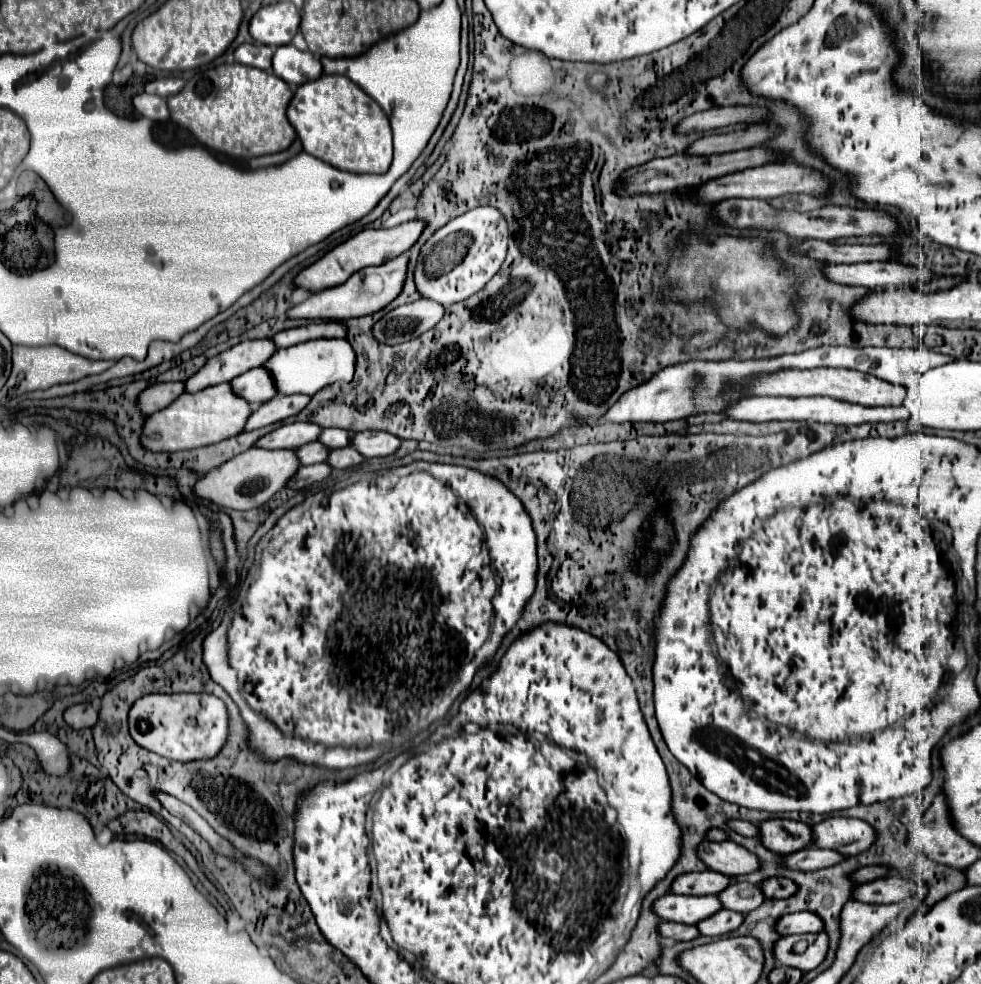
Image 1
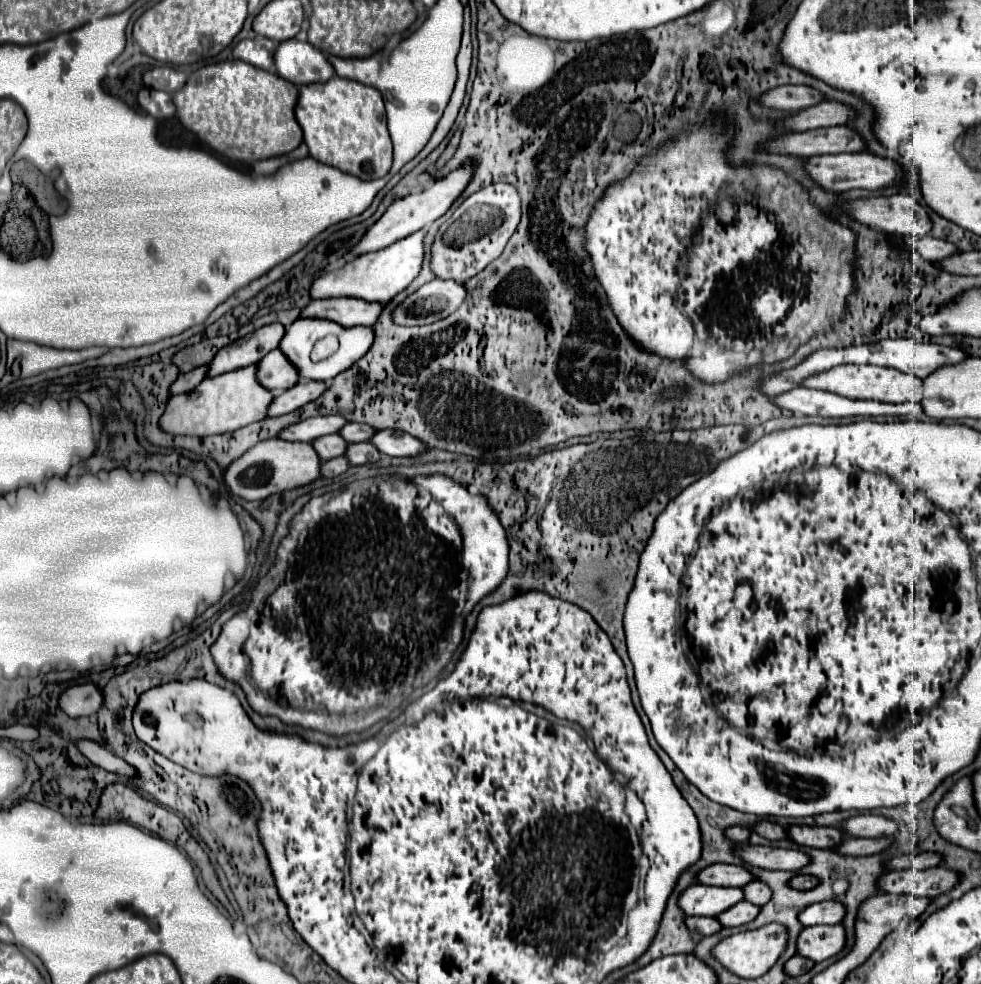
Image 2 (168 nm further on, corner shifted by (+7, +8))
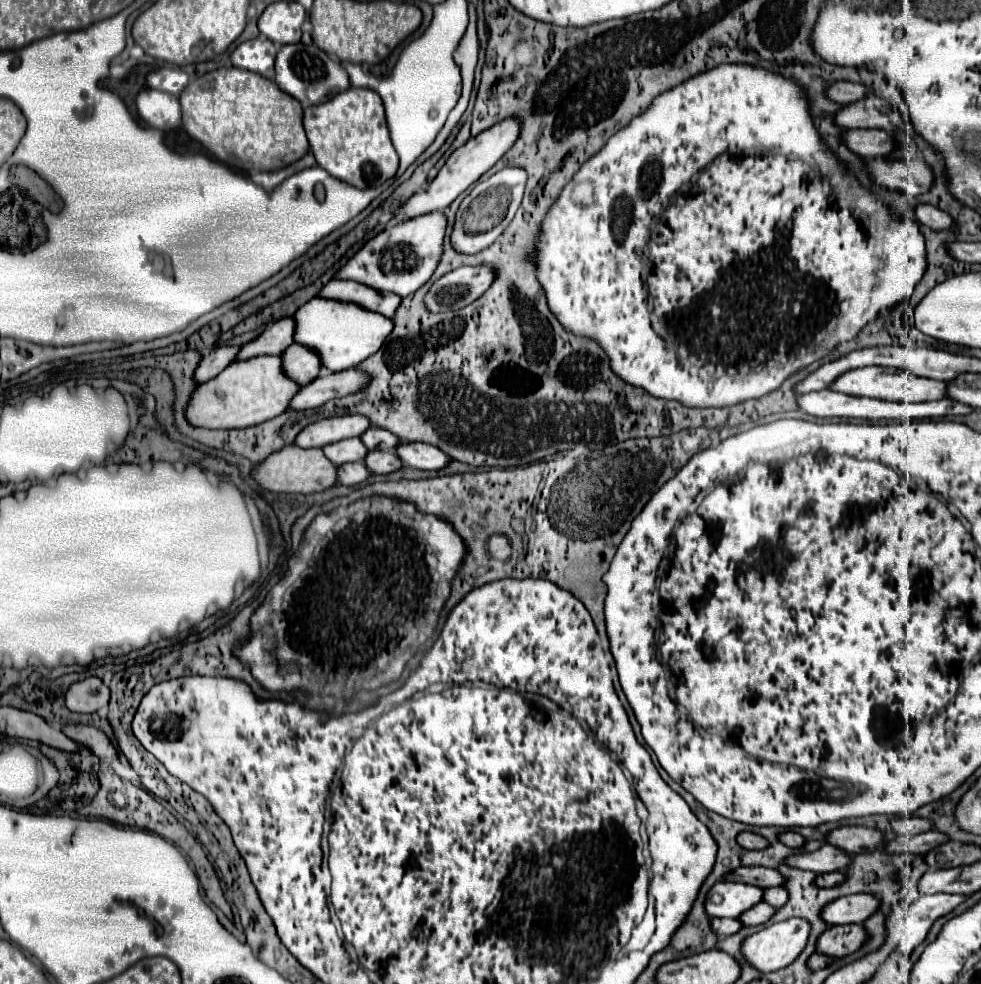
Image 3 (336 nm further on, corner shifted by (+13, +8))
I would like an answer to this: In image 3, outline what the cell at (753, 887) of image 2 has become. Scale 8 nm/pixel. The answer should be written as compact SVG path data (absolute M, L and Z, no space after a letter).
M776 886L776 888L766 888L764 890L764 902L768 902L770 906L774 908L780 908L788 898L788 892L782 888L782 886Z

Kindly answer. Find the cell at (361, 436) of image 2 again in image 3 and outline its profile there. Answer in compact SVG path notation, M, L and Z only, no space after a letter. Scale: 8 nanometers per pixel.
M370 426L362 436L360 440L364 442L364 446L368 450L394 450L398 446L398 438L394 434L390 434L388 430L382 430L382 428L376 428L376 426Z

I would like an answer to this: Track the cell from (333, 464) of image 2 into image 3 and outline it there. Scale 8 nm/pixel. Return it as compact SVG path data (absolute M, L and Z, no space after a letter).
M346 462L342 466L338 466L338 478L340 478L340 484L346 484L346 486L354 486L354 484L360 484L368 478L368 468L362 464L362 462Z

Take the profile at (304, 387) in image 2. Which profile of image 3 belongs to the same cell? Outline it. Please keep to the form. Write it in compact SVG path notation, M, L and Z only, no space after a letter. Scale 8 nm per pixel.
M356 368L332 372L332 374L320 374L310 384L302 386L296 396L290 400L288 410L308 410L318 408L324 402L332 398L342 398L348 394L354 394L356 390L364 388L368 384L366 374L362 374Z

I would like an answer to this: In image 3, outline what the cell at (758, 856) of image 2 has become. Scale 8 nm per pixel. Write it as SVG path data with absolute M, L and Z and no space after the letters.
M824 844L816 852L792 854L784 860L784 864L792 866L792 868L812 870L816 874L824 874L824 872L834 872L834 870L844 870L844 866L848 866L848 858L850 858L850 854L846 854L844 850L838 850L830 844Z

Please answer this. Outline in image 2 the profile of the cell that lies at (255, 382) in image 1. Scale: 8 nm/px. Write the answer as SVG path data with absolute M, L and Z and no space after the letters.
M272 350L258 362L258 382L270 388L274 394L280 394L292 388L298 382L298 370L282 354L282 350Z

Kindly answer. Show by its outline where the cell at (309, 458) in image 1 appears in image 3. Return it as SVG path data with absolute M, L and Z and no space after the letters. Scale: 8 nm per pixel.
M348 438L348 440L340 440L336 444L324 446L322 452L332 464L340 466L346 462L364 460L364 454L368 454L368 448L360 442L360 438Z

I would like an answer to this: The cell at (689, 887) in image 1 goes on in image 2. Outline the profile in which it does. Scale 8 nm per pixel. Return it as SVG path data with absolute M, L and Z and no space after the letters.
M712 864L700 872L700 882L710 884L710 886L744 888L752 880L756 880L752 872L748 872L744 866L734 866L734 864Z

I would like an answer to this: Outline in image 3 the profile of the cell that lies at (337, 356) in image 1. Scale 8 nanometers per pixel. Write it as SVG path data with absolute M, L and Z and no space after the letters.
M312 298L302 308L298 308L294 318L296 318L294 342L314 350L320 358L322 368L330 372L354 368L364 358L374 354L382 346L384 338L392 332L390 318L384 318L382 314L372 314L370 310L360 310L360 306L326 302L324 298Z

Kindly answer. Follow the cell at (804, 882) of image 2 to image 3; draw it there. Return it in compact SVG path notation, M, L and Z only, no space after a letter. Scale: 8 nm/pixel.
M830 872L830 874L820 874L816 876L816 886L836 886L844 880L844 874L842 872Z

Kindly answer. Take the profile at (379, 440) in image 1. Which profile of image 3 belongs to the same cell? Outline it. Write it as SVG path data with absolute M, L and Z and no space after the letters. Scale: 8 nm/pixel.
M400 442L396 446L396 456L404 466L420 468L420 470L440 470L450 460L436 446L424 442Z

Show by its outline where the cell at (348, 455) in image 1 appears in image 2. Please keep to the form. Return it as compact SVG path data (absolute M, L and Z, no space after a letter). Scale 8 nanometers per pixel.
M358 442L358 444L350 444L348 446L348 460L352 464L374 464L382 458L382 454L378 452L378 448L372 442Z

